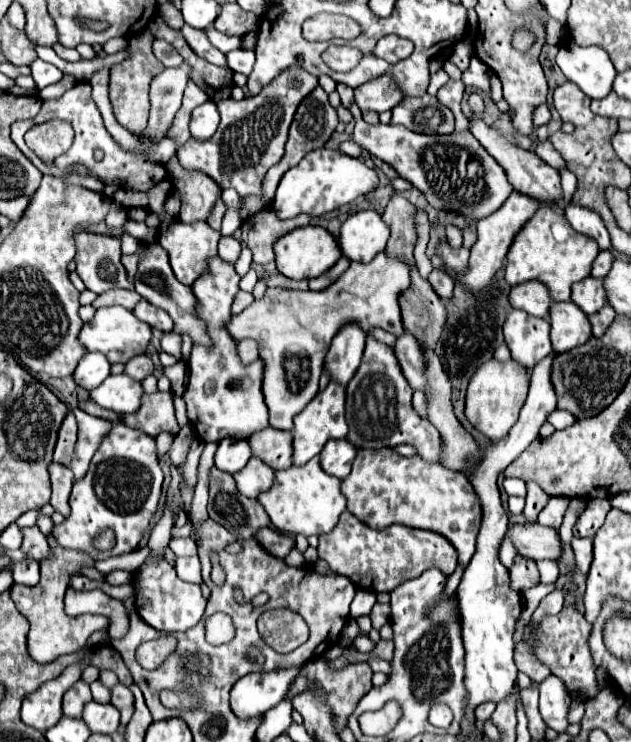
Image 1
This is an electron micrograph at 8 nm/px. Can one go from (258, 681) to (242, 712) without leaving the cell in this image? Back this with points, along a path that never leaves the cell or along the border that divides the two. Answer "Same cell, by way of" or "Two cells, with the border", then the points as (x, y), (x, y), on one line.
Same cell, by way of (251, 694)

